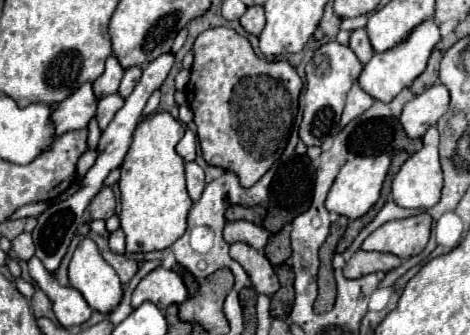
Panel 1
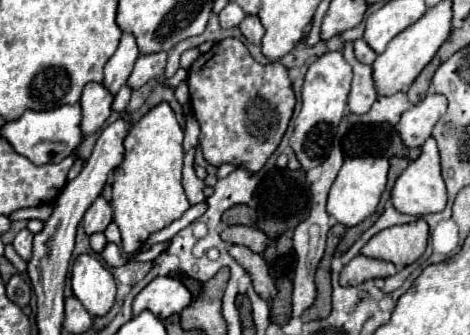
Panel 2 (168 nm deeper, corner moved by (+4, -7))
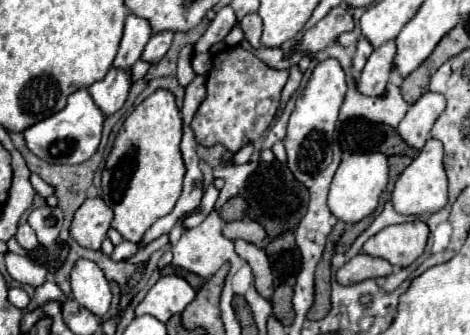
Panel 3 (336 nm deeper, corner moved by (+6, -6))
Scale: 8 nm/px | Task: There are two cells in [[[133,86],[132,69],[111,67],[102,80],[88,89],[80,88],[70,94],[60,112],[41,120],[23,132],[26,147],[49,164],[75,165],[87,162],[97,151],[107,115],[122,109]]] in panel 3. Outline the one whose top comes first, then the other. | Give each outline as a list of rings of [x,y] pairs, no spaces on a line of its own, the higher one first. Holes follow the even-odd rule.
[[[111,67],[102,80],[87,90],[104,114],[112,115],[122,109],[133,86],[132,69]]]
[[[80,88],[68,96],[66,106],[60,112],[24,130],[26,147],[49,164],[75,165],[87,162],[100,145],[106,119],[107,115],[95,104],[90,92]]]

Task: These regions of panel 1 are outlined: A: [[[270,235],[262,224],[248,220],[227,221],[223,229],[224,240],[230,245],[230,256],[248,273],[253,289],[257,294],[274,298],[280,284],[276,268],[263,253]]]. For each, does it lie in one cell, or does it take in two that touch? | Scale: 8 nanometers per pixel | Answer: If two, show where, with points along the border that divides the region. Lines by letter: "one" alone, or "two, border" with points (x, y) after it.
A: two, border (230, 245), (234, 241), (243, 241), (262, 252)

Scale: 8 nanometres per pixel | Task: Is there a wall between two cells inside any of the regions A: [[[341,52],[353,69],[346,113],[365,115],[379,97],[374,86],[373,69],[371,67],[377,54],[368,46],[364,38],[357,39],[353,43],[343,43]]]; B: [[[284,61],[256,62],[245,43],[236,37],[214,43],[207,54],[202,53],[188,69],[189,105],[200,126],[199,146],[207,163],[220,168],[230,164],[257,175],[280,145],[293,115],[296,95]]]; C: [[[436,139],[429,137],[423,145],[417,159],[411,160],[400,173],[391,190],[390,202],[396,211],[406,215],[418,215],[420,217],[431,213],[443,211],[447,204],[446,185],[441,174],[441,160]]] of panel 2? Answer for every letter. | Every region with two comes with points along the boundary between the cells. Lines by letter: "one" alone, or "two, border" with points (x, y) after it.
A: two, border (353, 43), (352, 51), (354, 57), (358, 61), (370, 66)
B: one
C: one

